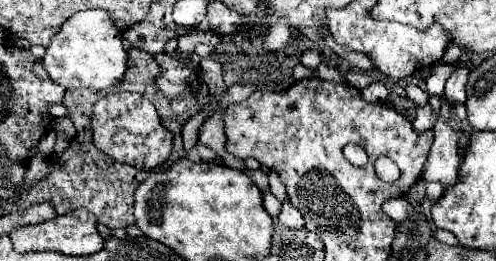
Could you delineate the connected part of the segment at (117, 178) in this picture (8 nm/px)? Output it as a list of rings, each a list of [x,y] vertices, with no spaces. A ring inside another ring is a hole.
[[[66,91],[64,103],[70,111],[70,119],[76,127],[76,137],[72,139],[70,147],[56,155],[52,161],[48,159],[50,165],[50,173],[34,183],[26,187],[26,195],[22,191],[20,195],[20,207],[28,209],[36,203],[52,203],[56,215],[64,215],[72,209],[84,207],[90,213],[94,213],[98,217],[98,221],[110,229],[118,229],[118,227],[128,227],[134,223],[134,191],[140,187],[140,183],[150,175],[148,171],[140,171],[132,165],[122,165],[110,157],[106,157],[100,149],[96,149],[96,145],[92,143],[92,129],[90,129],[90,115],[92,115],[92,105],[104,95],[104,91]]]

